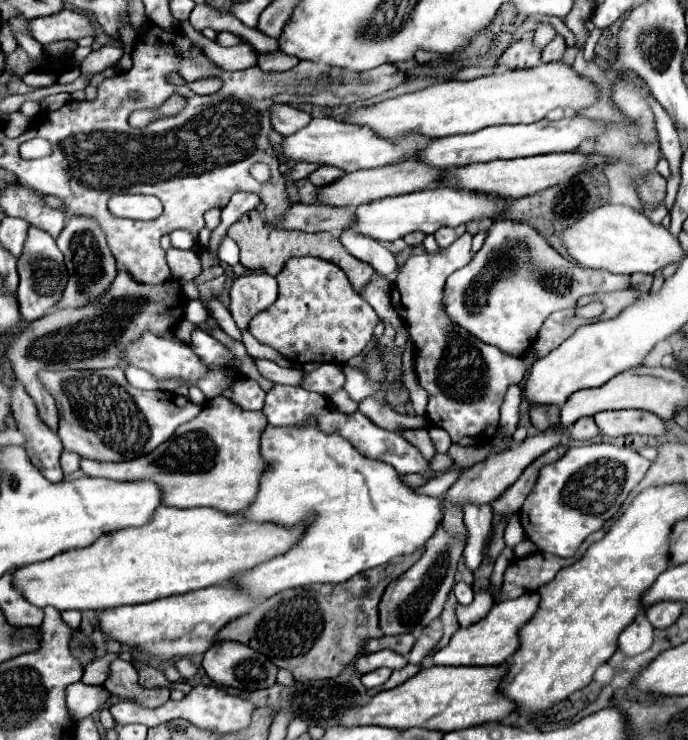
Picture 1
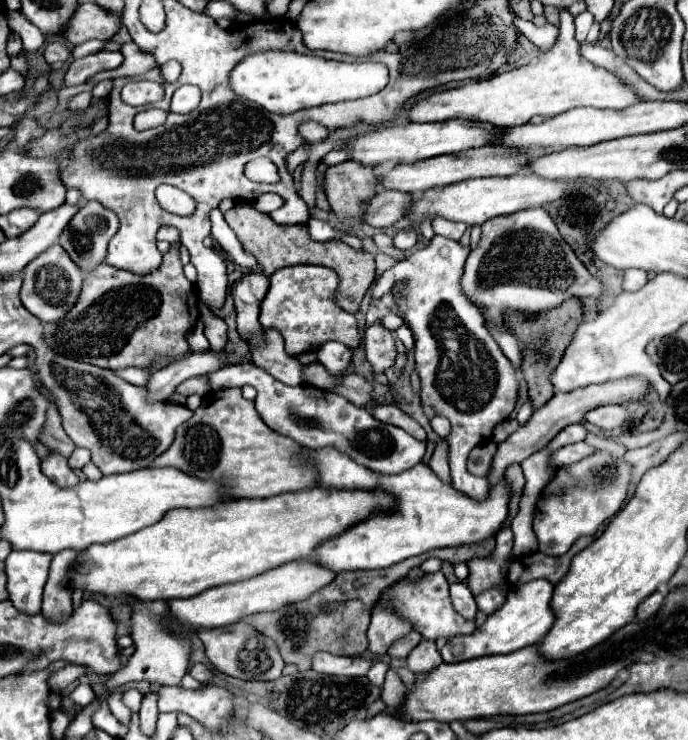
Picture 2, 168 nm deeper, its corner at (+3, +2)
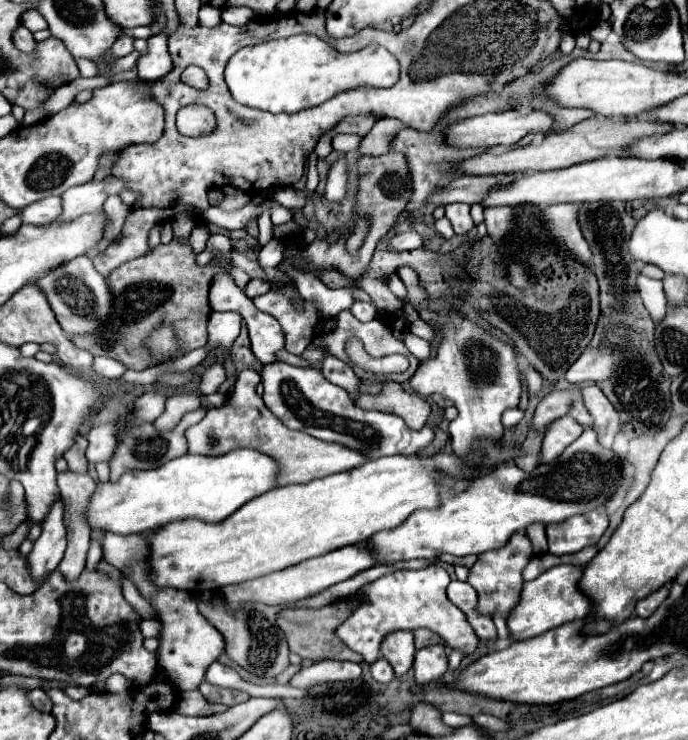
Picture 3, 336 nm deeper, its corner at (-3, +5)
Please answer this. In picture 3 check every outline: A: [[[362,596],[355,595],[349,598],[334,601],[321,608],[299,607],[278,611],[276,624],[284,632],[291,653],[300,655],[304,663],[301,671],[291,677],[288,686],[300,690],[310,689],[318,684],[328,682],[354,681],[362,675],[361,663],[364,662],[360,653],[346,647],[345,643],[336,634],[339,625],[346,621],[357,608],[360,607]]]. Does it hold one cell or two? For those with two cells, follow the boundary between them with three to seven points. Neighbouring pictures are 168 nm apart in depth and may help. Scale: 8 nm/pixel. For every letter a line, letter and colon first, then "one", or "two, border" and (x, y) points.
A: two, border (304, 663), (323, 658), (334, 658), (338, 660), (353, 660), (360, 664)

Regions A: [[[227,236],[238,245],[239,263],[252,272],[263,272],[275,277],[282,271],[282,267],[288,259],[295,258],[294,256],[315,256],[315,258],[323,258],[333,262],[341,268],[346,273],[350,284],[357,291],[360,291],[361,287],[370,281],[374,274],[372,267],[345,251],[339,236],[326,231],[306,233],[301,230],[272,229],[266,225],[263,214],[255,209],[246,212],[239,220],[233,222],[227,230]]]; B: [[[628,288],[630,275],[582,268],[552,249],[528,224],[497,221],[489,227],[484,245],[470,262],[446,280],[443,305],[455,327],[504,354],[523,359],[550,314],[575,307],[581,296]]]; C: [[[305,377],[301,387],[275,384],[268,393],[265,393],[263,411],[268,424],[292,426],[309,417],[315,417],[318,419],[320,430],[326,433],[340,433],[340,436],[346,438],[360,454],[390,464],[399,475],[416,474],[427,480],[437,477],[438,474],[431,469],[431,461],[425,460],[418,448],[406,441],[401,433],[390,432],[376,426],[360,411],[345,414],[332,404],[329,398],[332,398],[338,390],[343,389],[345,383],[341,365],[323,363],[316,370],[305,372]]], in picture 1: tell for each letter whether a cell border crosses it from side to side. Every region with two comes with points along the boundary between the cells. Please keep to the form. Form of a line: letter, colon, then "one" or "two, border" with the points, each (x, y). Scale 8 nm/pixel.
A: one
B: one
C: two, border (300, 387), (315, 391), (328, 398)

